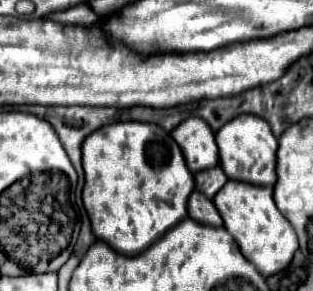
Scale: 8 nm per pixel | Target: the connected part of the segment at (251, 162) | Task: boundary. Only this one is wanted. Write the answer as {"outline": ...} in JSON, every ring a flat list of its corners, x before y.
{"outline":[[240,114,234,120,226,122,226,126,216,132,216,138,220,148,220,166,226,170,228,178,260,186,272,186,276,182,278,140,274,138,270,124,264,118,258,118,254,114]]}

